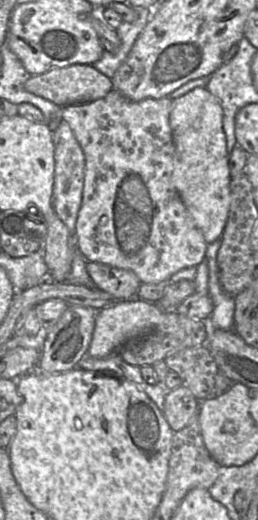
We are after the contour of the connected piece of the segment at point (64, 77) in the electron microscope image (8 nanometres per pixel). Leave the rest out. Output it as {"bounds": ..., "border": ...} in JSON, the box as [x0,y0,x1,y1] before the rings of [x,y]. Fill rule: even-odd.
{"bounds":[24,64,112,107],"border":[[[73,64],[31,76],[24,84],[26,91],[64,107],[95,101],[112,89],[111,79],[93,65]]]}

